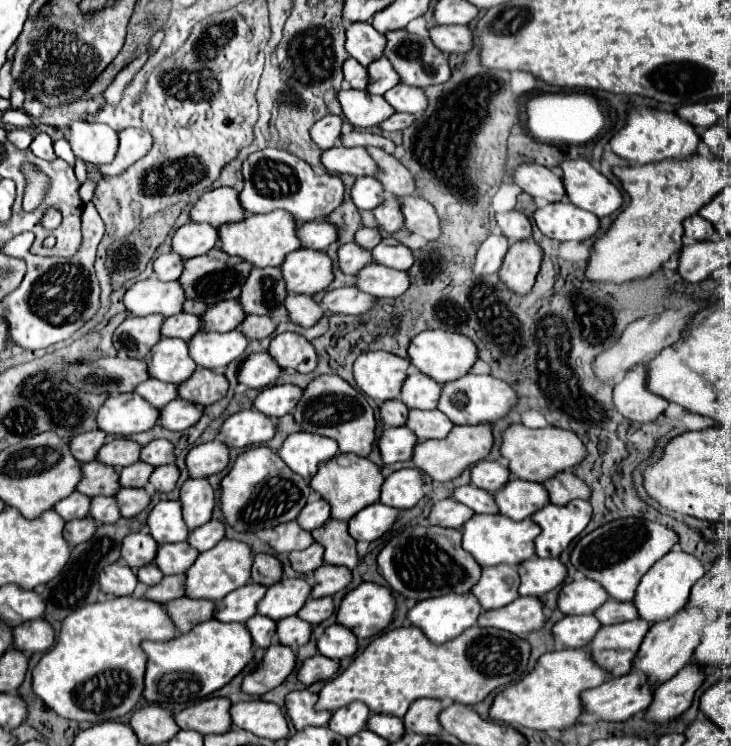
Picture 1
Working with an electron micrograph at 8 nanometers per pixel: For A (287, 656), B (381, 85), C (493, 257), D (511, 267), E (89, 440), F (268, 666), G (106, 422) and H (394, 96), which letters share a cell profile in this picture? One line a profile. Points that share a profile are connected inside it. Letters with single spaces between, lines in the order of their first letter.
A F
B
C
D
E
G
H

